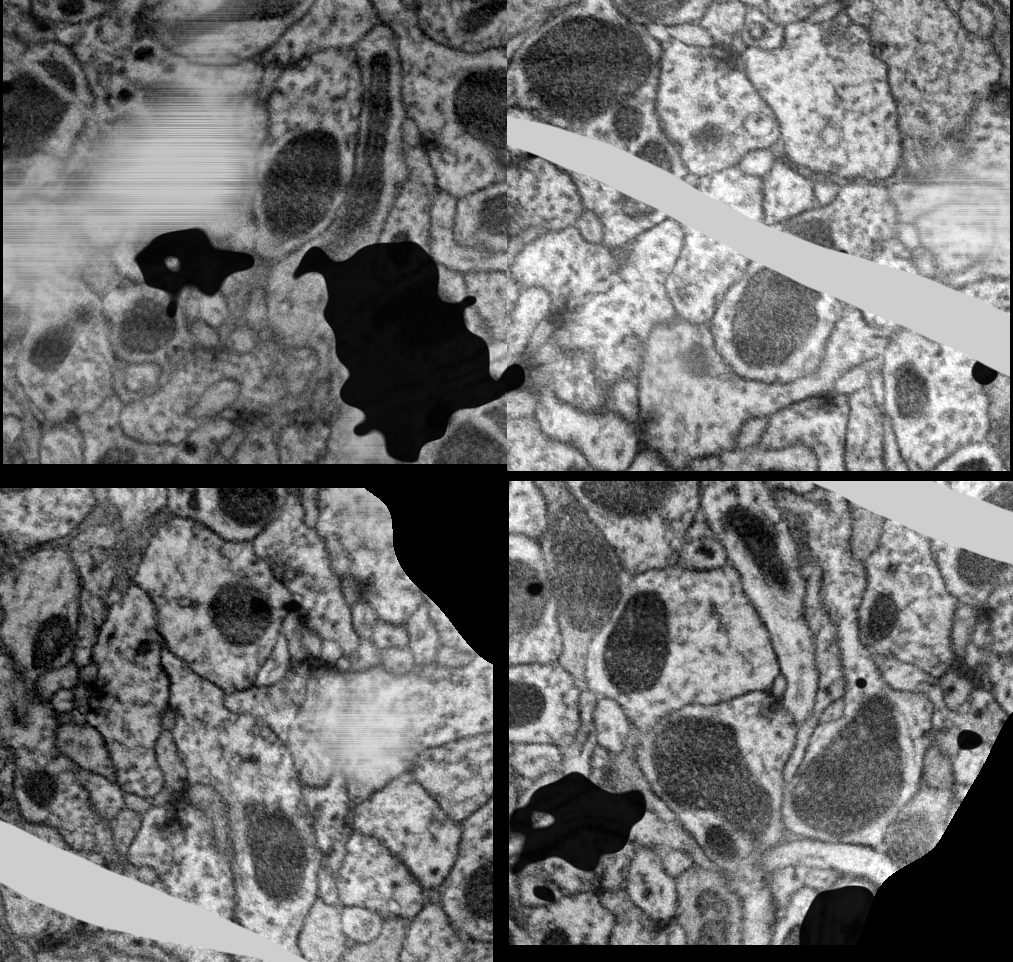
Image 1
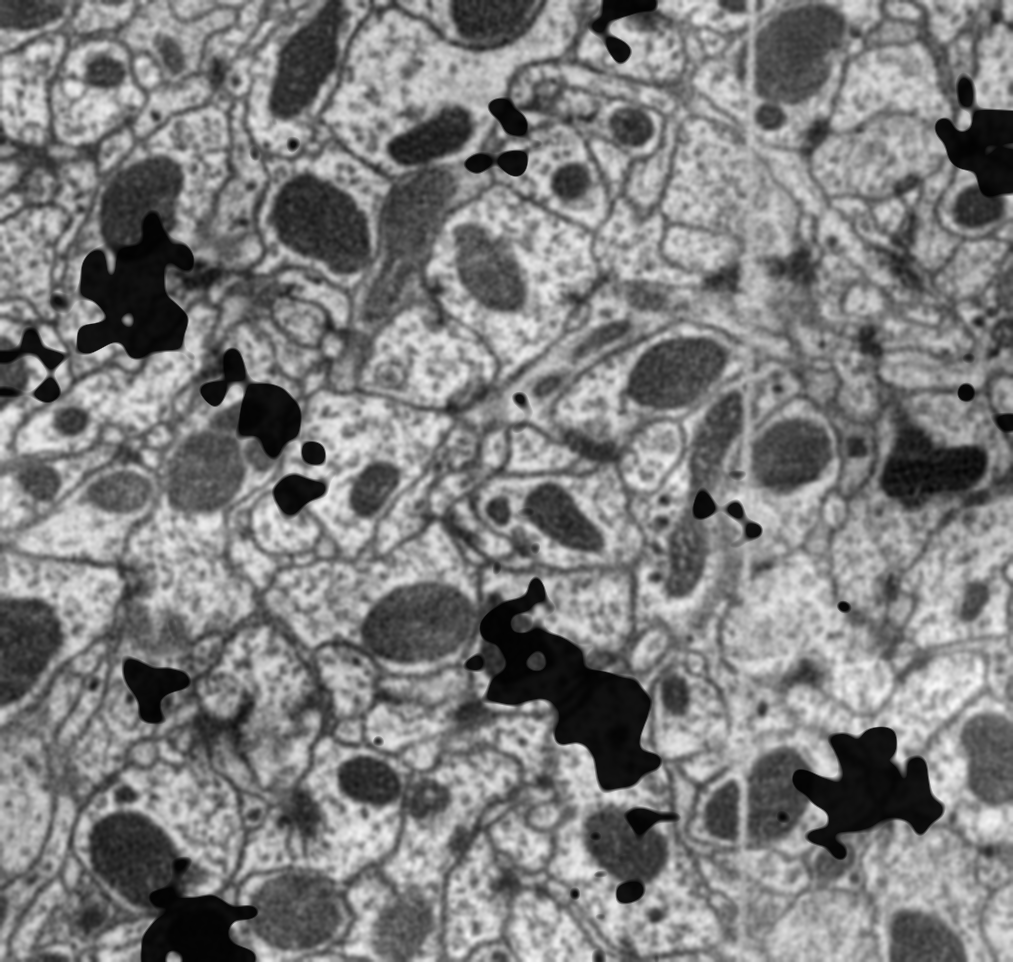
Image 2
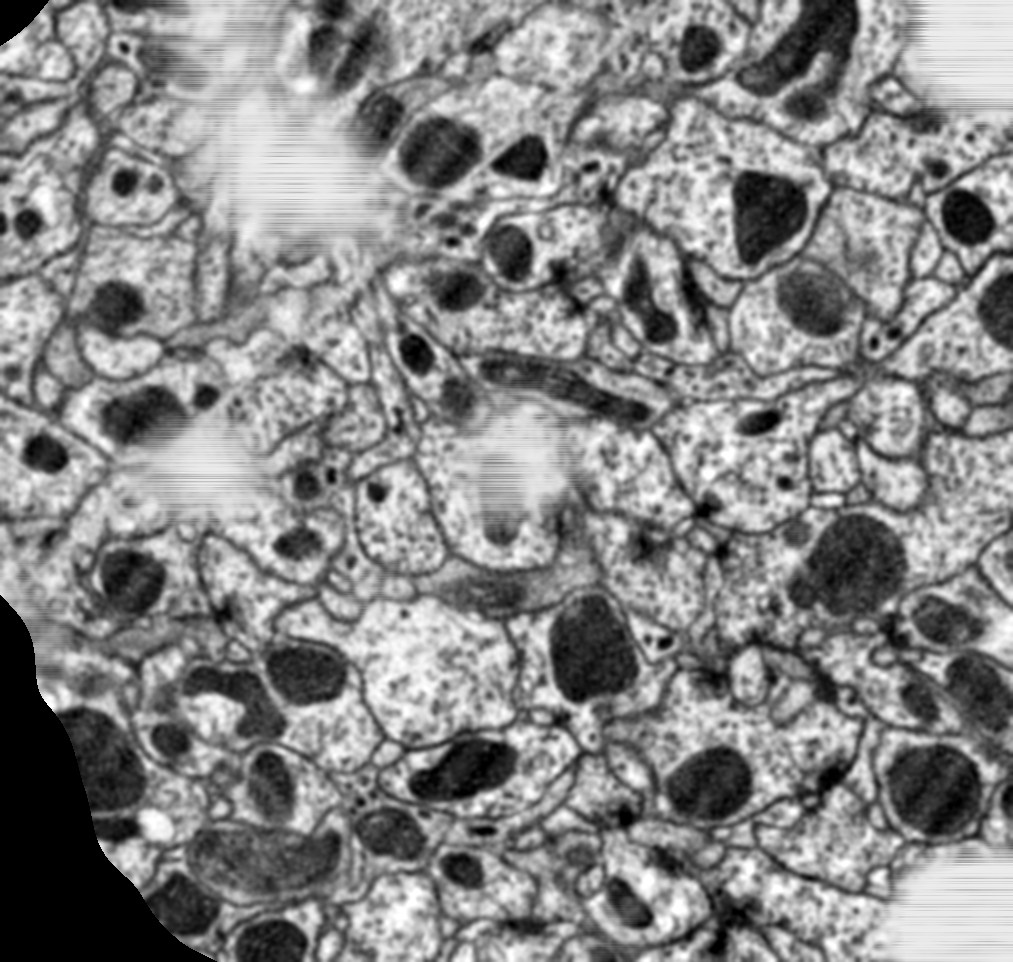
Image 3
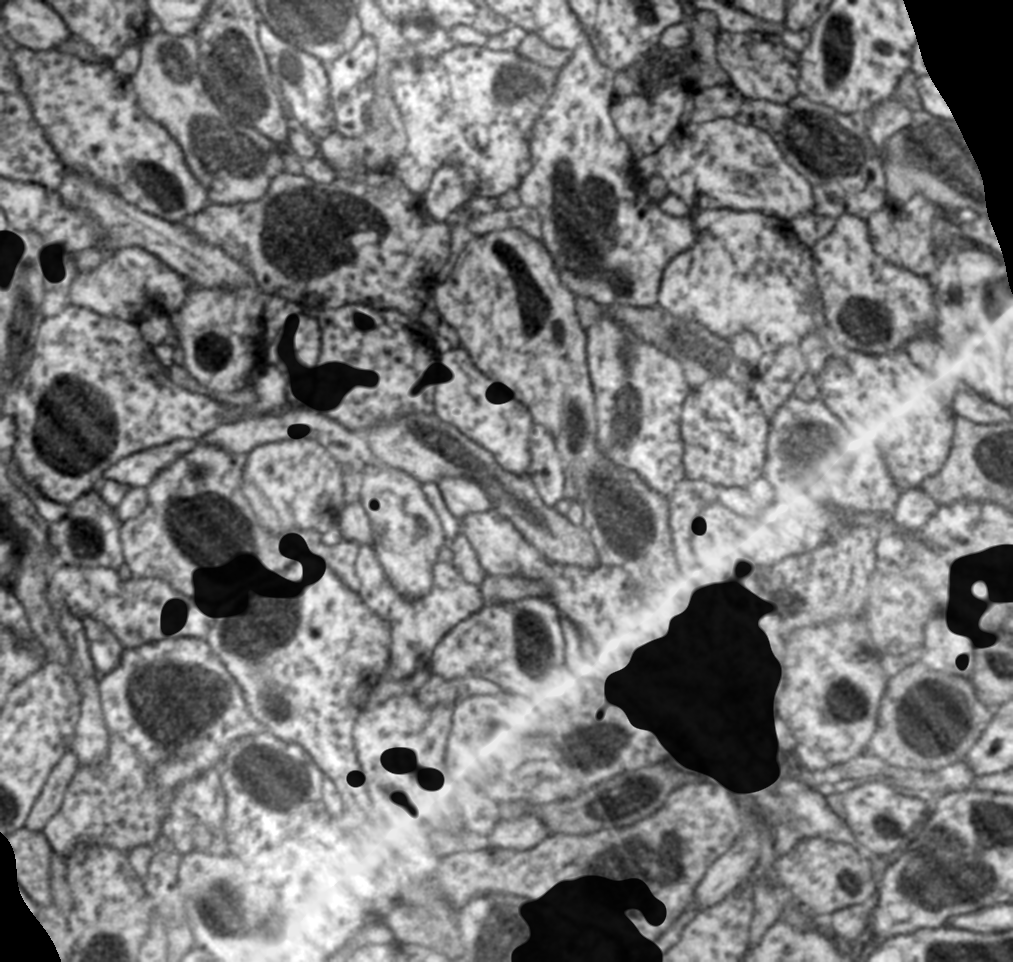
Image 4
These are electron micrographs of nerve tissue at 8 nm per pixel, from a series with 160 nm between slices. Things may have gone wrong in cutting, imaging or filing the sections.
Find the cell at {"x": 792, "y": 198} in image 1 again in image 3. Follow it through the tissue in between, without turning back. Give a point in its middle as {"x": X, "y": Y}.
{"x": 921, "y": 298}

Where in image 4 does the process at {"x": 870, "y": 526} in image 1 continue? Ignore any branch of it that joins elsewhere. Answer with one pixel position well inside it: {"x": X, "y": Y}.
{"x": 694, "y": 65}

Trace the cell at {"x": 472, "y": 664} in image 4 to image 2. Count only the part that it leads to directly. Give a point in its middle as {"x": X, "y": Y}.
{"x": 655, "y": 450}

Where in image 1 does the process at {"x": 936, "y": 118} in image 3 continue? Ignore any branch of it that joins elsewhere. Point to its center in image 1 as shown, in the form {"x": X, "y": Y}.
{"x": 588, "y": 69}

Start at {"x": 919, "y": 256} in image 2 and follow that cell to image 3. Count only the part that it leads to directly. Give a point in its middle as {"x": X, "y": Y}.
{"x": 193, "y": 170}

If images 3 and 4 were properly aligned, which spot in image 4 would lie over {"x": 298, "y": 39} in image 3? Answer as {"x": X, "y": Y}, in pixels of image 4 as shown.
{"x": 676, "y": 907}

